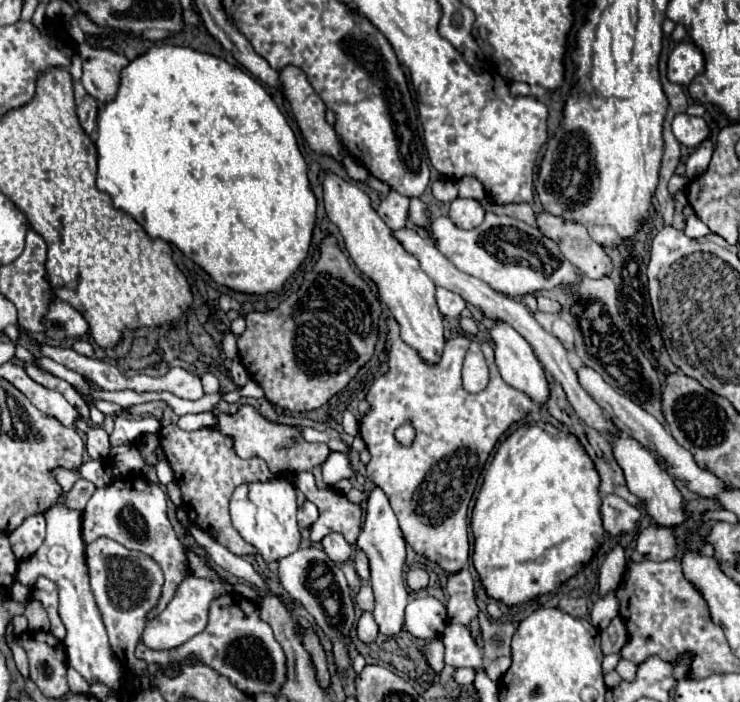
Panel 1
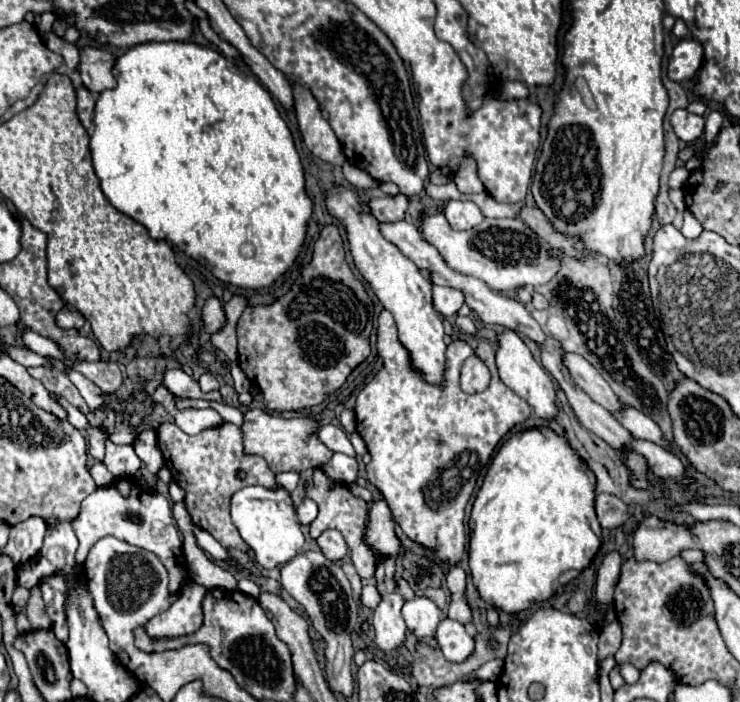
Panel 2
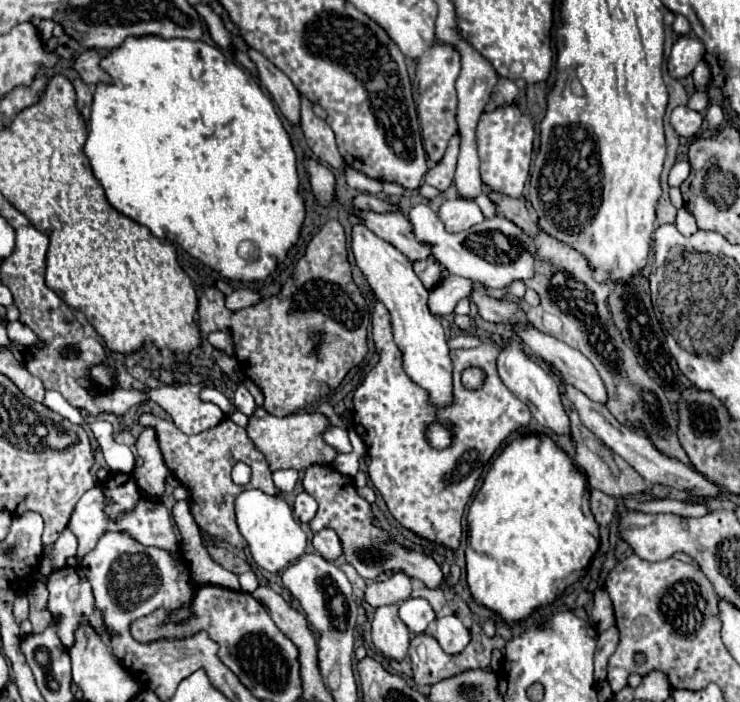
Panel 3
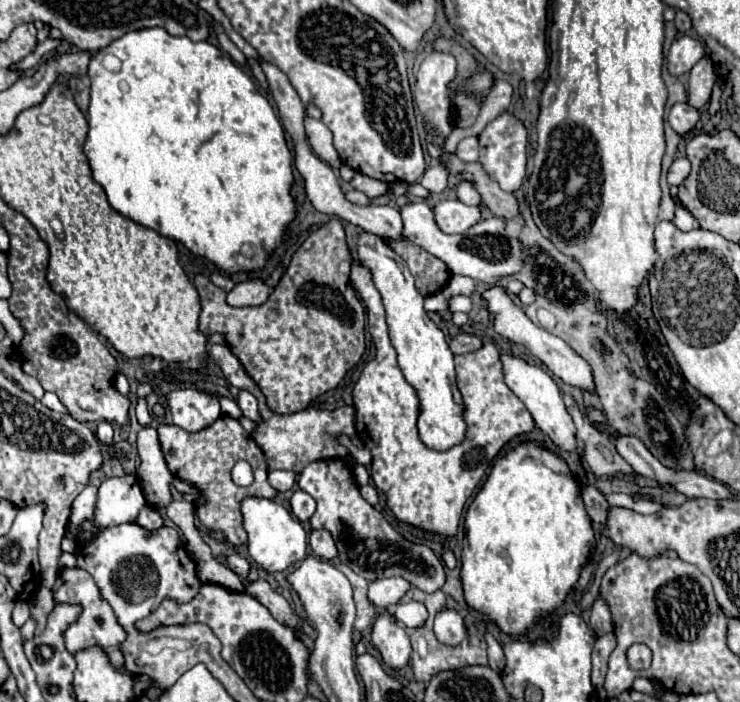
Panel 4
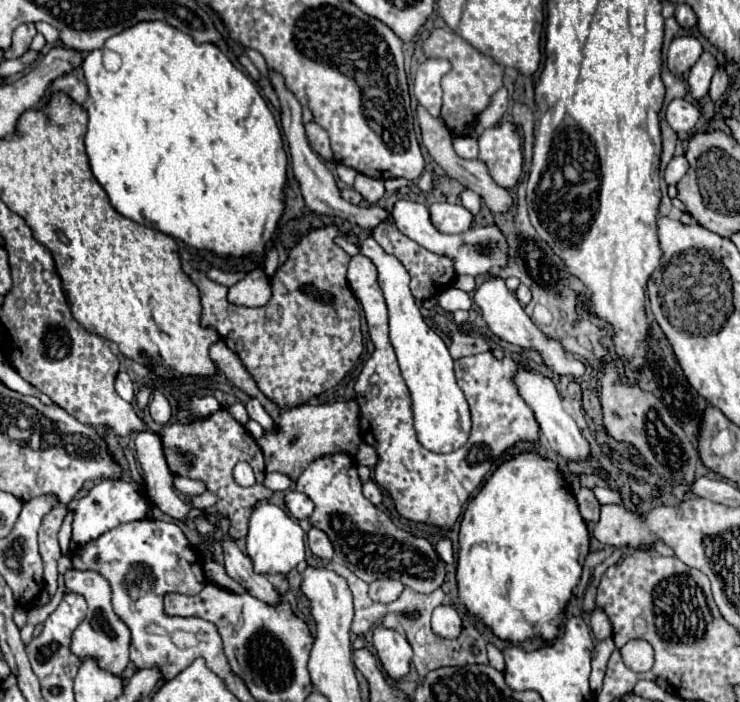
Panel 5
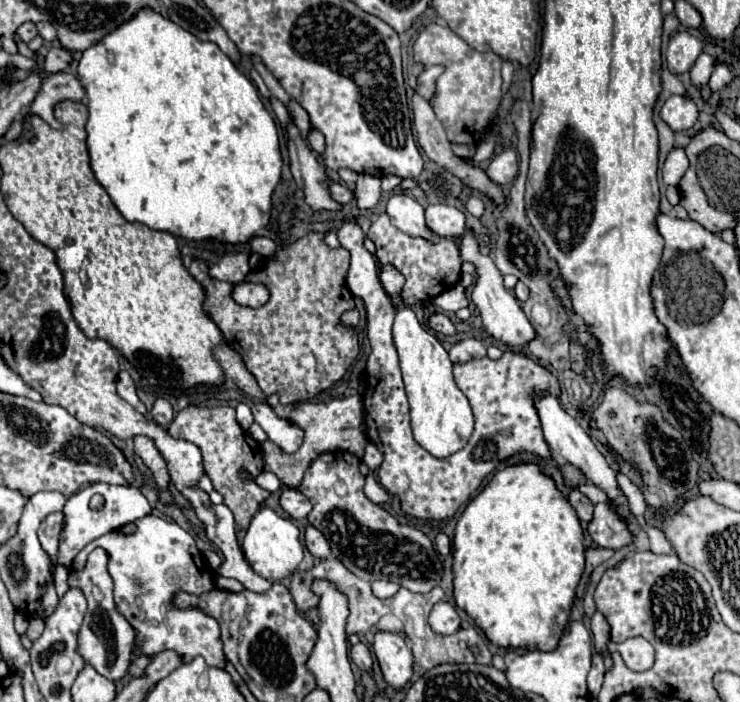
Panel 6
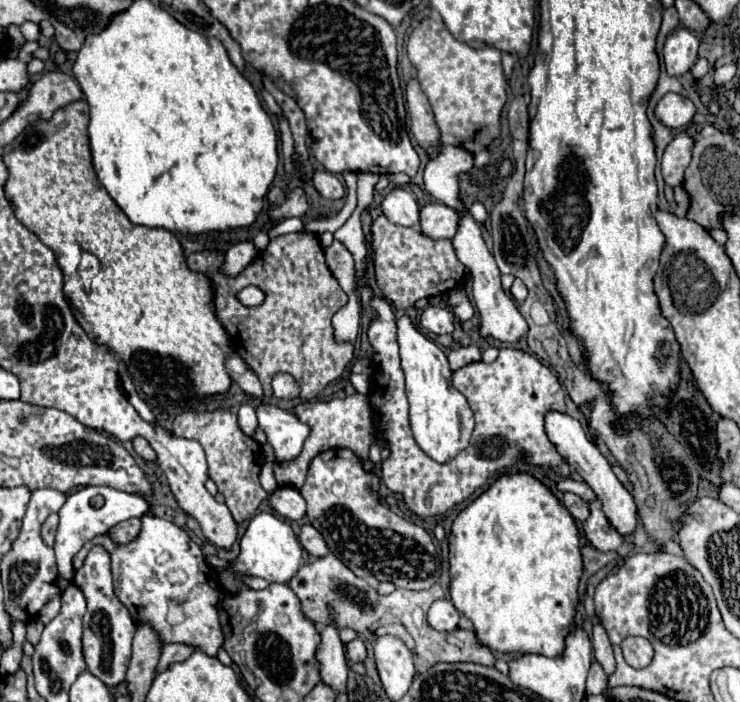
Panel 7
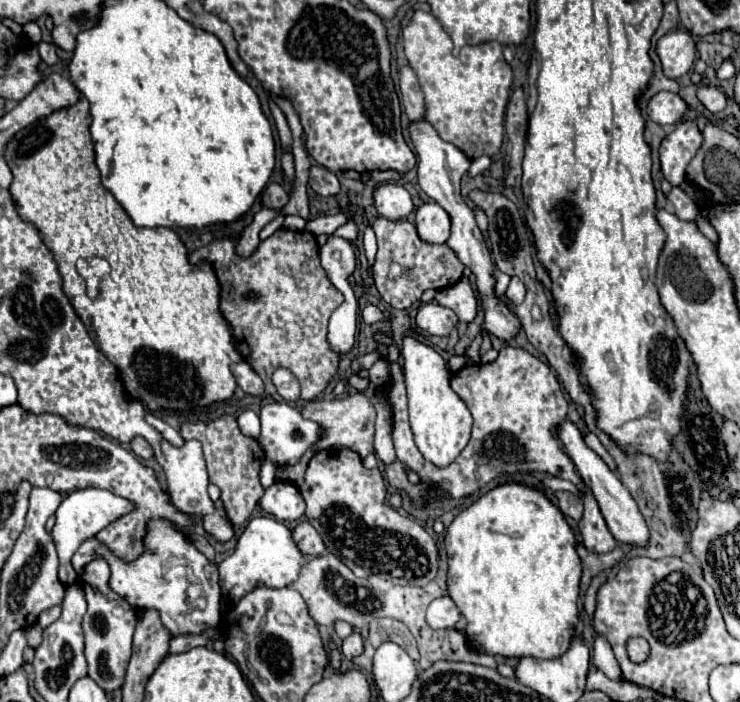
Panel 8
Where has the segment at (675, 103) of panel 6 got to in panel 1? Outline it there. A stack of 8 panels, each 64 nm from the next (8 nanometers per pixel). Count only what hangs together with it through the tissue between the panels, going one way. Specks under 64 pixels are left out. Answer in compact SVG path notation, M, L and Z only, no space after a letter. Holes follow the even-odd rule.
M676 114L672 120L672 132L676 136L676 140L688 148L698 146L700 142L704 142L710 134L708 124L704 118L698 116L688 116L688 114Z

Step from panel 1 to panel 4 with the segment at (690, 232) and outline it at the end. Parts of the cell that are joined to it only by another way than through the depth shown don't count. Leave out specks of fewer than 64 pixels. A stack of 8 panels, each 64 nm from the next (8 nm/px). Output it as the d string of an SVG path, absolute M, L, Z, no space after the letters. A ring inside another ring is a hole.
M678 206L678 208L676 208L674 224L676 224L680 230L684 230L684 232L688 232L688 230L696 228L696 220L694 220L694 216L692 216L684 206Z

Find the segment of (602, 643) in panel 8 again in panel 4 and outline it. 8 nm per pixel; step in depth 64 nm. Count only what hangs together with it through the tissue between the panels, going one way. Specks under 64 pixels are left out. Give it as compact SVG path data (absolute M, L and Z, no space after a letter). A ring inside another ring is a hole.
M596 600L592 606L592 614L590 614L590 628L596 632L596 636L604 636L608 632L614 630L612 624L612 616L608 612L608 606L604 604L604 600Z

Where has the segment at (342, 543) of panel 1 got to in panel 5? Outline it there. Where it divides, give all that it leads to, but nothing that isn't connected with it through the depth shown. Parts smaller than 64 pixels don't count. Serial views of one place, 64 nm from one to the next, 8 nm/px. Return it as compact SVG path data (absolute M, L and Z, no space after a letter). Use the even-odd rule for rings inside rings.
M310 528L306 538L308 538L308 548L312 550L314 556L318 556L322 560L330 560L334 556L334 548L332 548L328 536L324 532L320 532L318 528Z

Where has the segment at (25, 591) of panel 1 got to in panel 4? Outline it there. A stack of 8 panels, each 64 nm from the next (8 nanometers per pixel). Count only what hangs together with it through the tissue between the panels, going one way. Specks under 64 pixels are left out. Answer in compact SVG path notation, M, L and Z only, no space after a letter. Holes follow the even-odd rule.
M18 600L16 602L16 608L14 608L14 614L12 614L12 620L16 626L24 626L24 622L30 618L30 608L26 602Z

